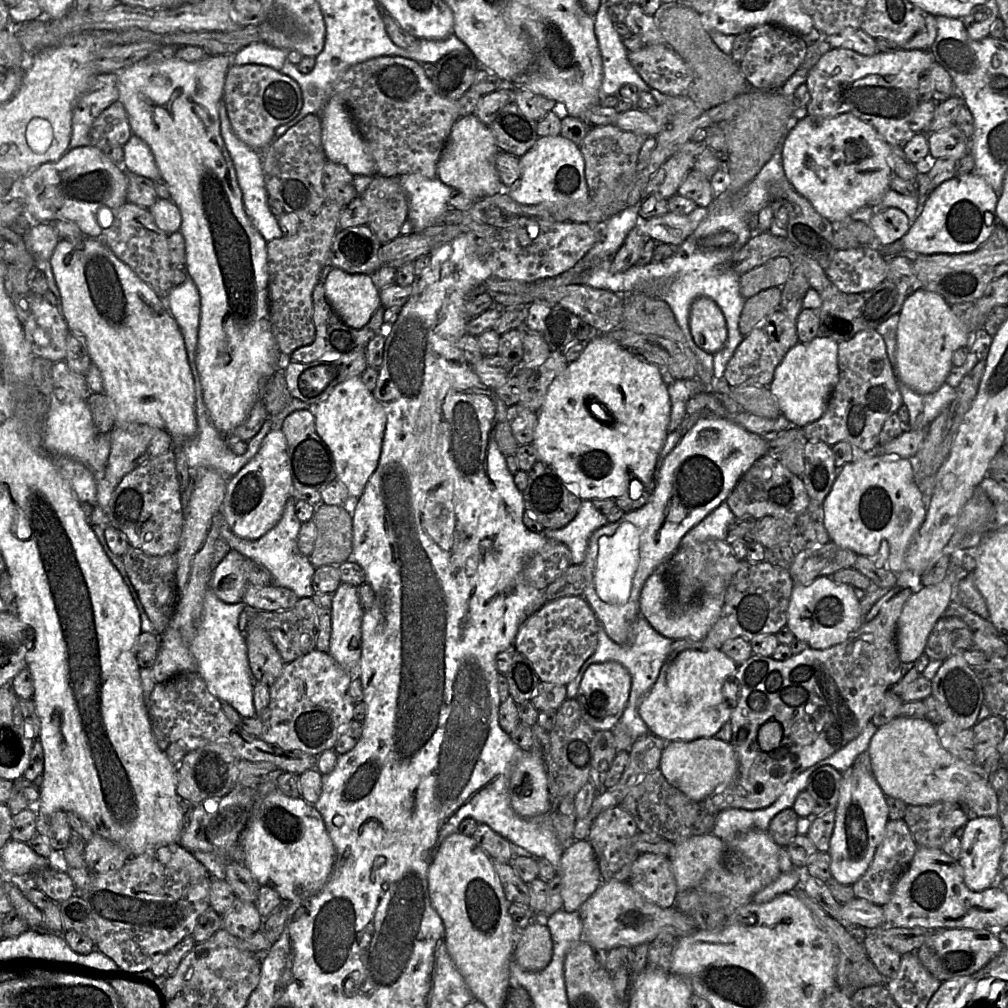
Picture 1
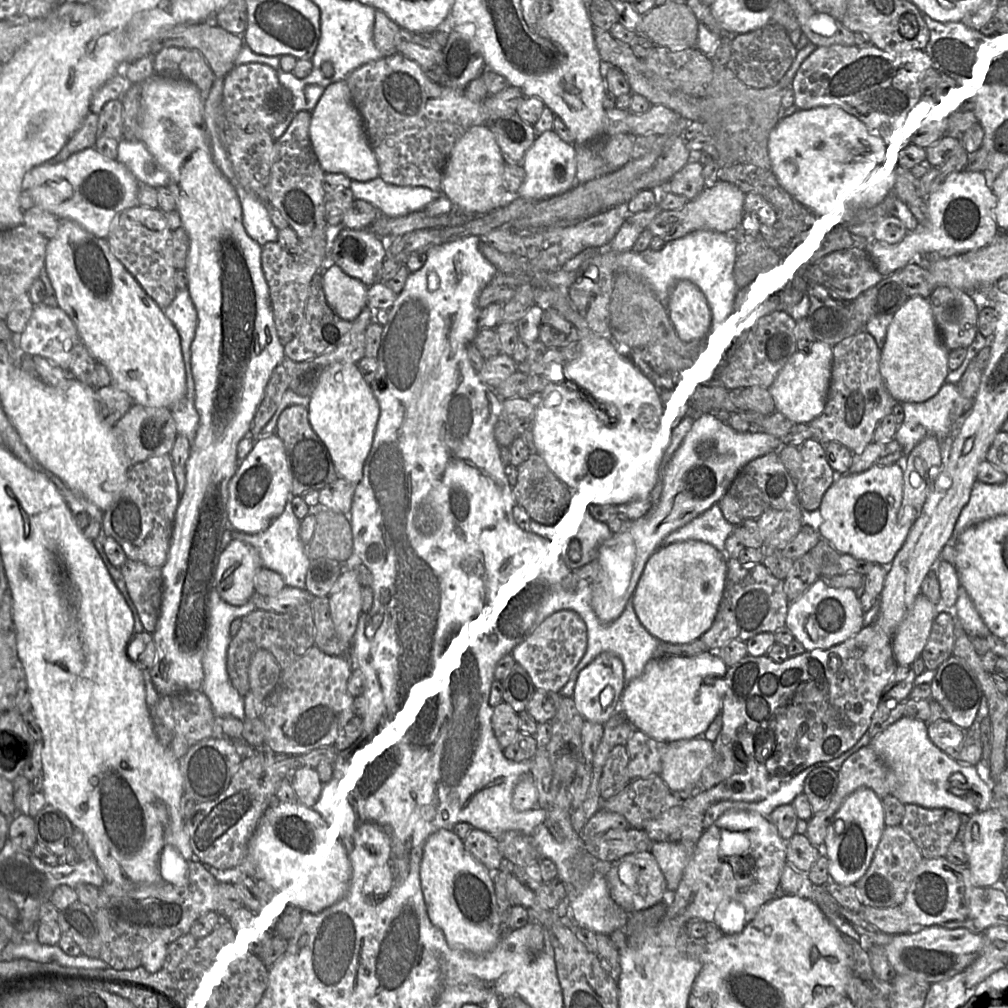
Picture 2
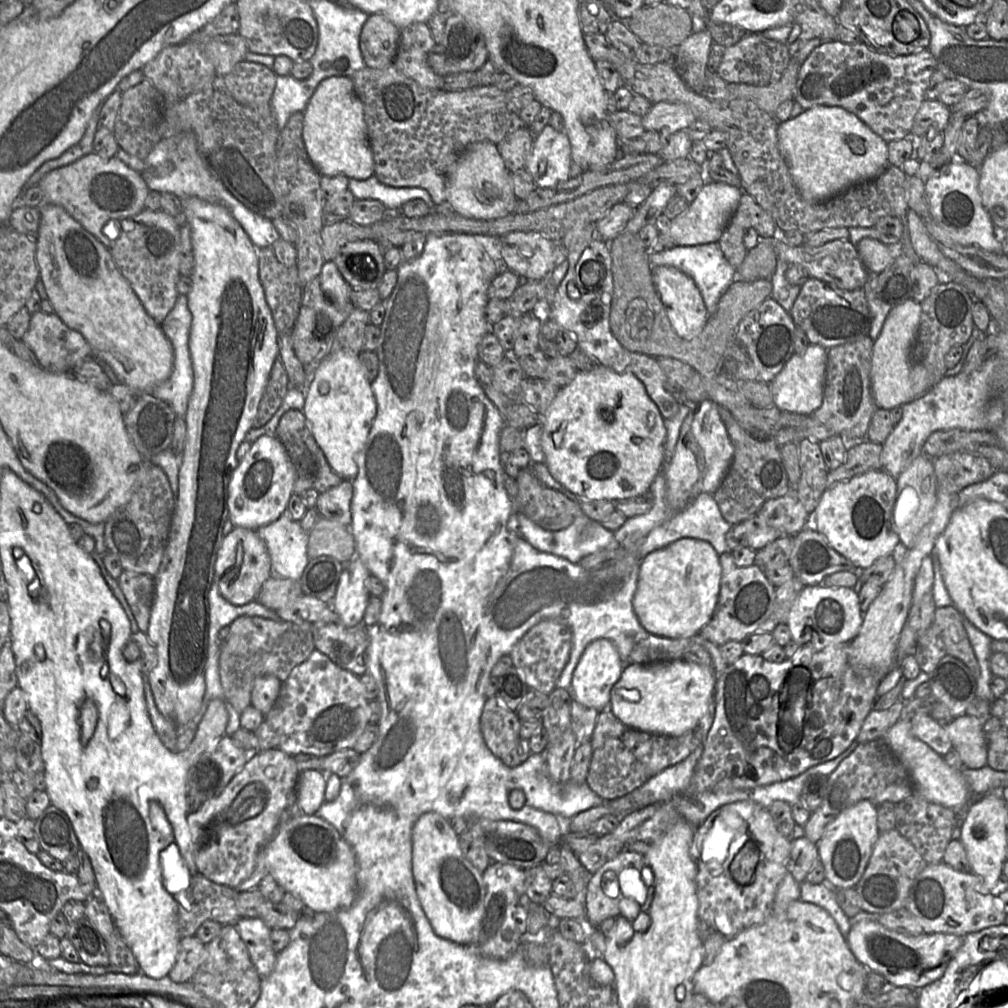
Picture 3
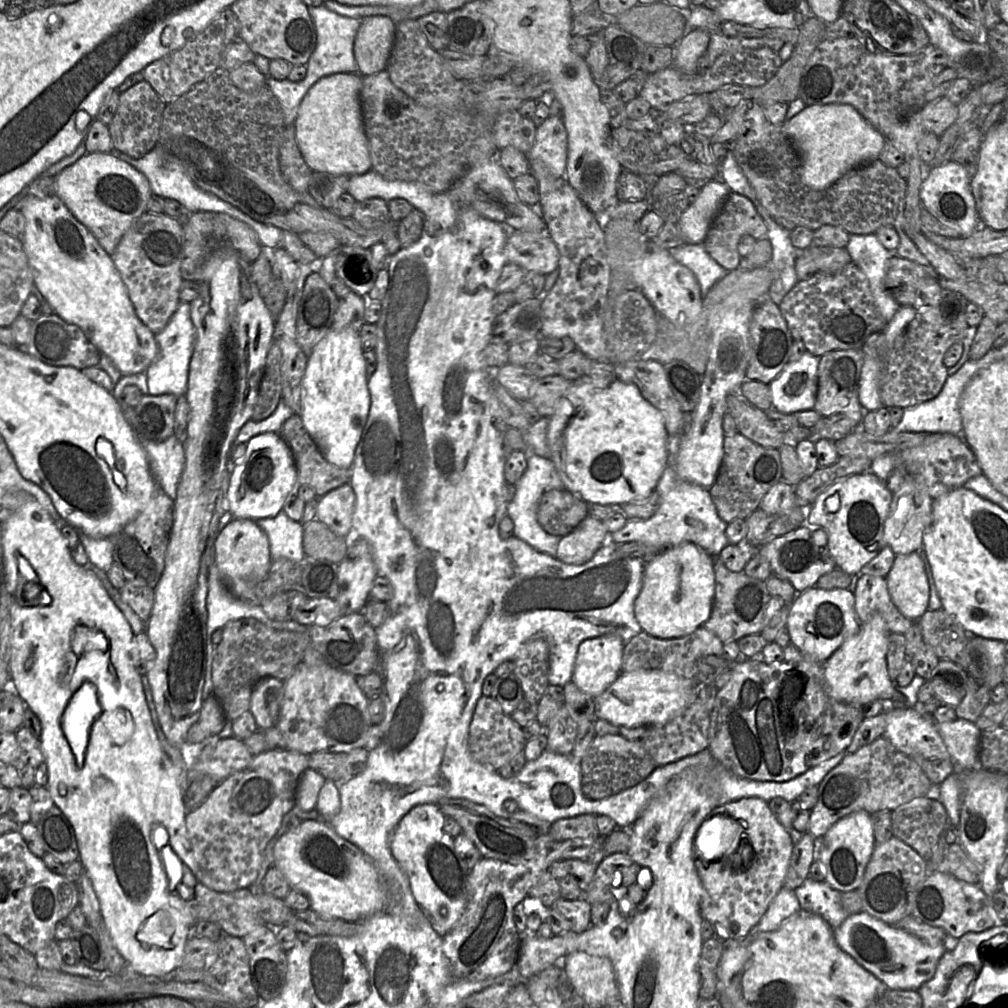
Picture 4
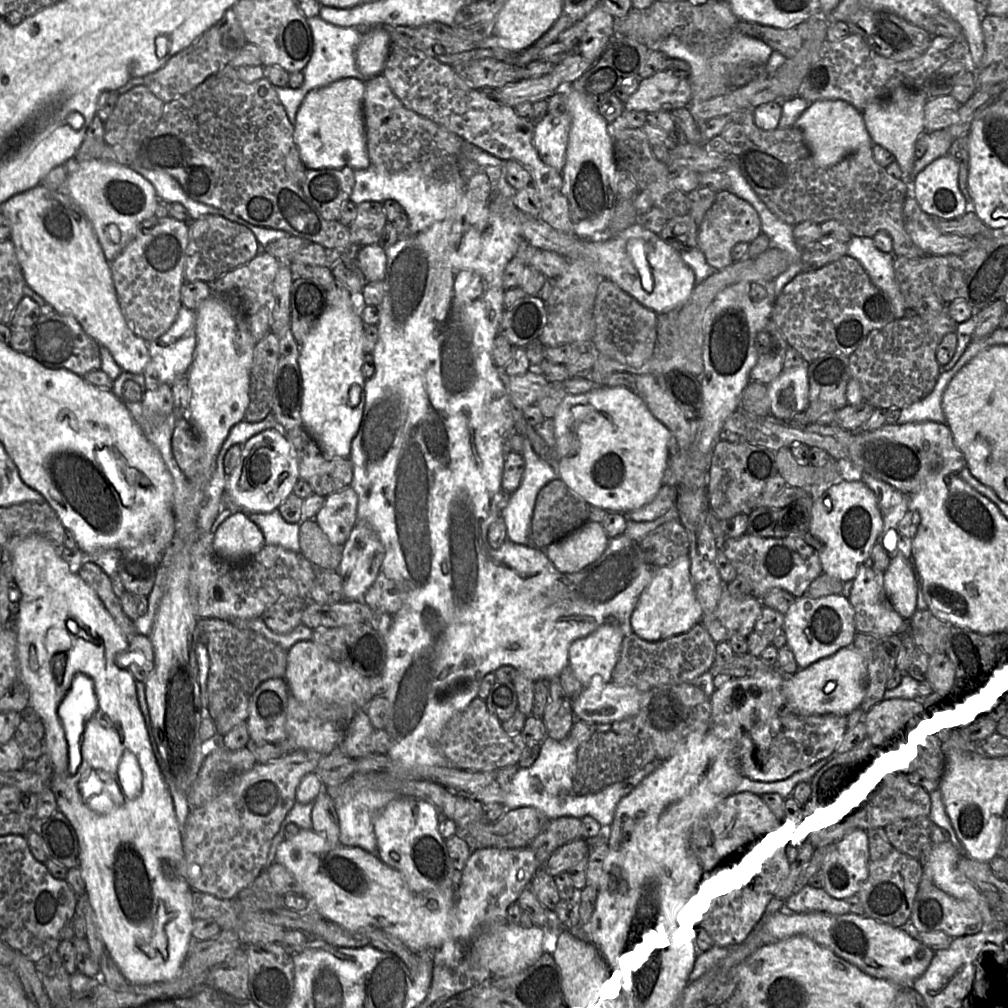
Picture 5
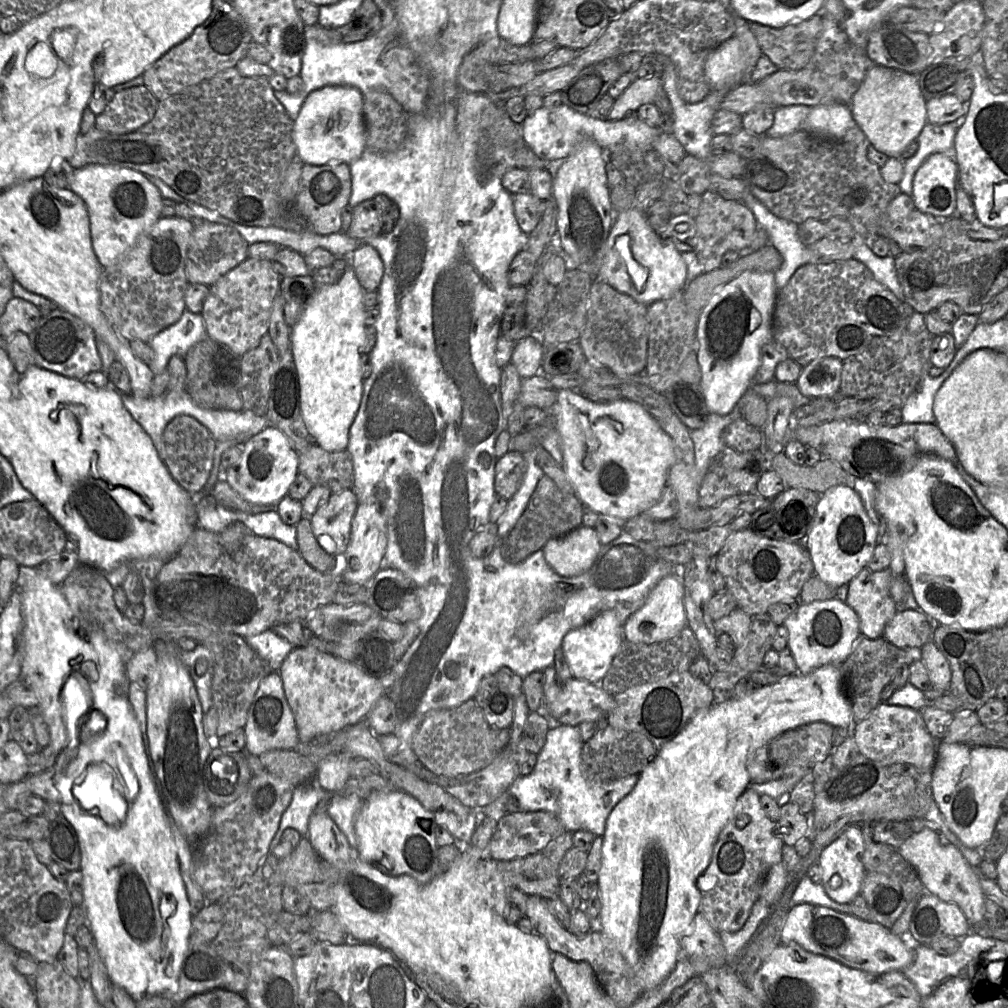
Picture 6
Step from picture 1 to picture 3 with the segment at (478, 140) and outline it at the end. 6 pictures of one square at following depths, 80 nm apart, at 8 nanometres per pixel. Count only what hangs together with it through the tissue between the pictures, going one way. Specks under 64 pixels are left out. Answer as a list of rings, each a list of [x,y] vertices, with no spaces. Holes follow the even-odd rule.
[[[482,141],[470,145],[457,159],[446,181],[445,201],[450,210],[470,219],[491,221],[515,212],[517,198],[511,173],[500,155],[498,145]]]

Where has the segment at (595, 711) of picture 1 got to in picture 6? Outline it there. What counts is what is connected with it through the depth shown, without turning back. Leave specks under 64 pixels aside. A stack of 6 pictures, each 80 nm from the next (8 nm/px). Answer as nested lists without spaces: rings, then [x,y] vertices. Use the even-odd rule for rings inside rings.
[[[612,610],[604,611],[583,626],[567,632],[562,640],[562,650],[573,677],[590,683],[600,683],[619,652],[622,640],[622,623],[616,612]]]

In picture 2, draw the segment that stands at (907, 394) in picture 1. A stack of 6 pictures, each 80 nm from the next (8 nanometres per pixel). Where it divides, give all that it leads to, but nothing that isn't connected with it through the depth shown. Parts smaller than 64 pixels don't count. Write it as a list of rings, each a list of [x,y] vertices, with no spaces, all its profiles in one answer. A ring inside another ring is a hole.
[[[945,382],[936,395],[923,402],[901,403],[905,418],[899,425],[894,439],[903,449],[902,457],[896,462],[905,469],[909,454],[926,437],[935,436],[941,443],[949,435],[955,437],[956,431],[964,422],[972,408],[973,400],[965,398],[959,390],[958,385]]]

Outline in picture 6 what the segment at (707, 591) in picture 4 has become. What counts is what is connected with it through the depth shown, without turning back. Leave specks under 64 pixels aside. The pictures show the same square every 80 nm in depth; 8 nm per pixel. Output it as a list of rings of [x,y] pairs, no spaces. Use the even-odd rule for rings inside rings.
[[[681,569],[661,579],[649,594],[644,605],[623,624],[623,639],[639,644],[654,644],[674,637],[687,627],[683,603],[684,587]]]

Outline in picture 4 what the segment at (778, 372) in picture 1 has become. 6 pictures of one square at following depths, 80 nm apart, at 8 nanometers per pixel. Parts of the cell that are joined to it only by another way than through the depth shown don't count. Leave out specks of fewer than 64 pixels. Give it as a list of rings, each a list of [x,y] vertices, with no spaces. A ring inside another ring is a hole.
[[[805,351],[796,362],[788,362],[768,384],[772,408],[784,414],[814,409],[818,390],[819,357]]]

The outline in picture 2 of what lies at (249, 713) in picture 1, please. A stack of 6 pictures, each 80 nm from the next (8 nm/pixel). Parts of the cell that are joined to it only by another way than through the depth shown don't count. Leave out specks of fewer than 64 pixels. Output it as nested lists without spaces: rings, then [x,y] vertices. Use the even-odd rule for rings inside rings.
[[[213,588],[210,593],[208,641],[203,657],[204,679],[202,690],[210,700],[212,709],[217,719],[222,719],[225,716],[232,716],[241,721],[246,719],[244,697],[240,695],[231,684],[227,673],[227,650],[233,638],[230,635],[231,623],[235,619],[242,618],[256,609],[256,606],[250,600],[245,605],[232,606],[226,603],[219,596],[215,588]]]

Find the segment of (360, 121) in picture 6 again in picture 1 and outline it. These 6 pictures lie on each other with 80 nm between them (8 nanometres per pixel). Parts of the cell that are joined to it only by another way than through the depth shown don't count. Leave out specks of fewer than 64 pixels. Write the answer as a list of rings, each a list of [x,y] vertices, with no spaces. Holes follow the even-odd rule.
[[[330,97],[321,114],[322,144],[327,160],[344,165],[353,176],[376,175],[375,163],[357,133],[344,103]]]

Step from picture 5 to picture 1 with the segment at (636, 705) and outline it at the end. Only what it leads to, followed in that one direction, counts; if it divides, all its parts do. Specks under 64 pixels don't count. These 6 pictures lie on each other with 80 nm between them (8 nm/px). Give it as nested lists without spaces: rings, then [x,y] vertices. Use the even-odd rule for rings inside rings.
[[[721,649],[685,650],[669,657],[638,708],[649,732],[666,743],[714,737],[730,719],[732,708],[723,697],[722,687],[737,667]]]

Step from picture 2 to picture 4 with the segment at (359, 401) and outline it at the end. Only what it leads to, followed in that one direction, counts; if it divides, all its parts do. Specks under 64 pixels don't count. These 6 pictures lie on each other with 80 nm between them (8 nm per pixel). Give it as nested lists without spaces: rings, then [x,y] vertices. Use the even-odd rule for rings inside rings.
[[[331,330],[308,356],[302,382],[301,419],[324,458],[340,468],[351,468],[371,404],[360,332]]]

